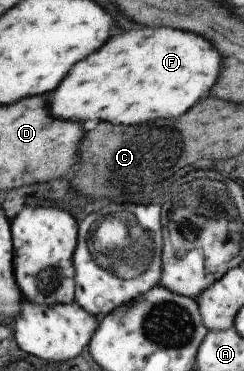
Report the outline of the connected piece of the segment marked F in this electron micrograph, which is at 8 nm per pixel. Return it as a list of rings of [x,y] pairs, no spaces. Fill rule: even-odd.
[[[132,28],[72,66],[68,78],[50,94],[50,114],[60,120],[100,120],[138,126],[146,120],[178,118],[202,100],[224,68],[222,56],[204,38],[174,28]]]

